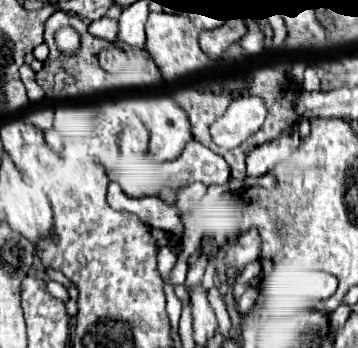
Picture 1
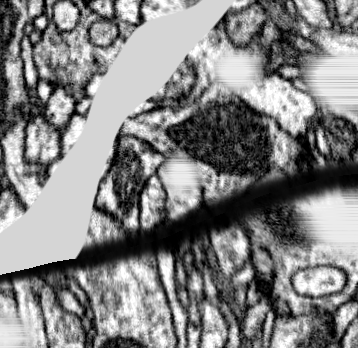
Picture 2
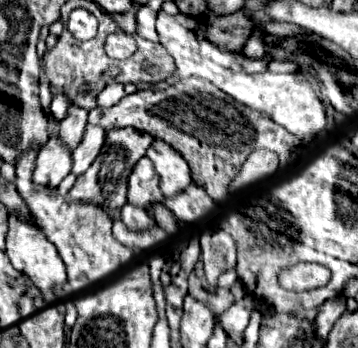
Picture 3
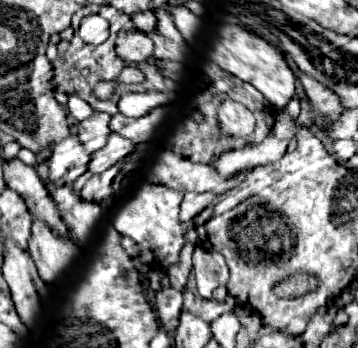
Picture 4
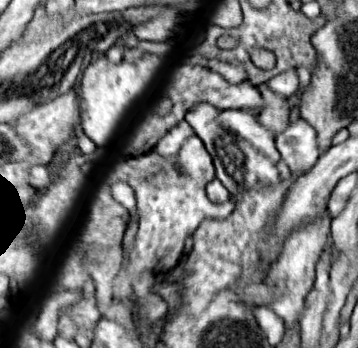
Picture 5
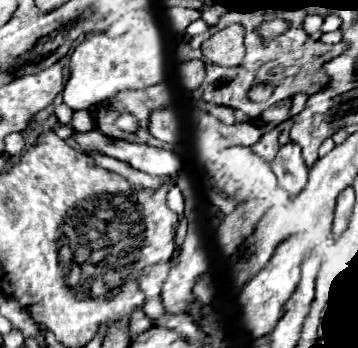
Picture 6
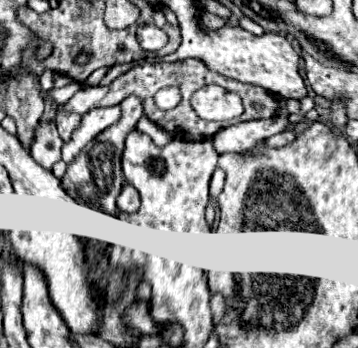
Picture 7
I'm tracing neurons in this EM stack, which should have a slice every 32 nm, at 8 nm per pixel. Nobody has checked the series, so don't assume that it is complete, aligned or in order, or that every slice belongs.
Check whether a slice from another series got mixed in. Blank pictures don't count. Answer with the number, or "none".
none

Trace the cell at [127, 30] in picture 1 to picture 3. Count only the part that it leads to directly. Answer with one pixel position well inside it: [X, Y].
[145, 19]

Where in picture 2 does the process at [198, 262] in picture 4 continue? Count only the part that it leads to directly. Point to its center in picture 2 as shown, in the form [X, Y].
[229, 245]

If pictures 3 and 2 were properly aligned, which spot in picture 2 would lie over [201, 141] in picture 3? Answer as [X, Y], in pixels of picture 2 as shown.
[215, 166]

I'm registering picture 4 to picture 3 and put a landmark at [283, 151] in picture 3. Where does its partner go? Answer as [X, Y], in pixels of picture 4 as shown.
[258, 110]

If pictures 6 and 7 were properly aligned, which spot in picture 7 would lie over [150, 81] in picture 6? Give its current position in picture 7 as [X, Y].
[235, 72]

